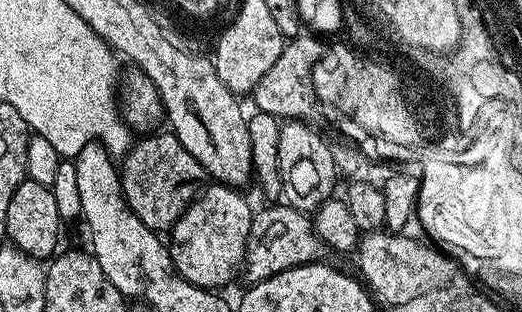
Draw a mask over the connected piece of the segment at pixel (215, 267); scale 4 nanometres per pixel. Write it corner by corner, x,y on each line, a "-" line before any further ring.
209,184
172,226
168,254
182,279
216,291
243,266
254,209
240,193
243,192
231,185

